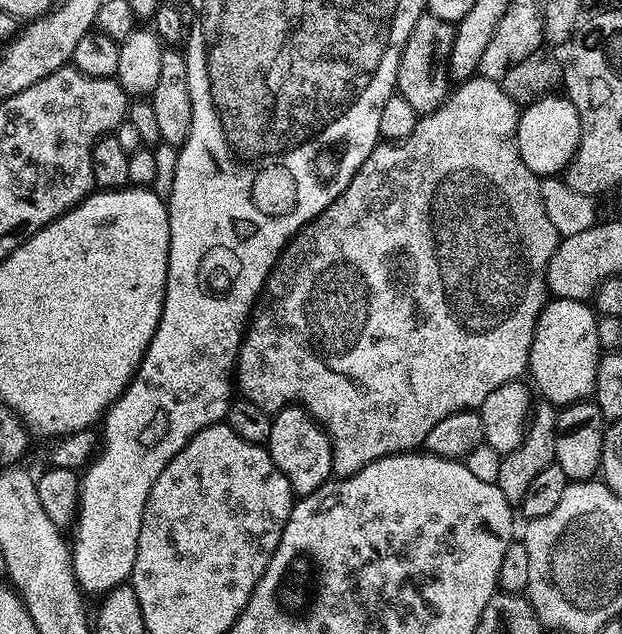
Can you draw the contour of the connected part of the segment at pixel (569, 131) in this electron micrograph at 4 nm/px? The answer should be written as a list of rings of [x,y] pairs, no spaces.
[[[552,94],[535,100],[520,111],[517,126],[517,146],[525,166],[540,178],[555,178],[575,157],[579,145],[581,122],[573,102],[563,94]]]

